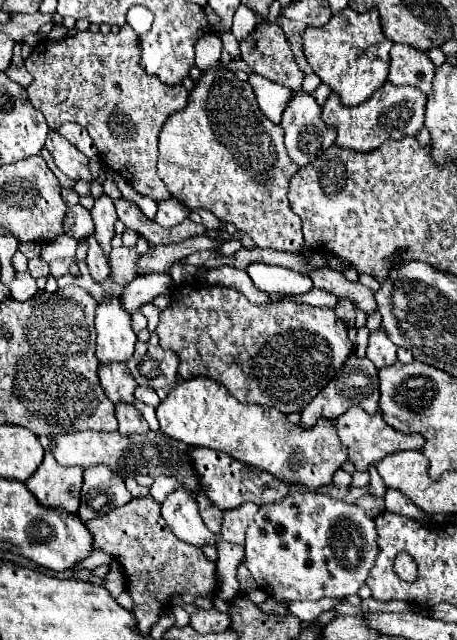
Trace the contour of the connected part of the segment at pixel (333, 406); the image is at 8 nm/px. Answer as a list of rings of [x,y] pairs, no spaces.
[[[355,354],[349,356],[349,360],[341,366],[341,372],[313,398],[301,412],[301,426],[311,428],[319,416],[325,418],[337,418],[341,416],[347,408],[351,406],[361,406],[365,412],[375,414],[379,410],[379,378],[377,378],[377,368],[369,358],[357,358]]]

